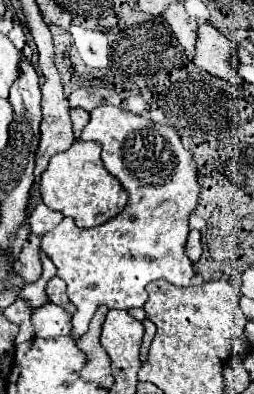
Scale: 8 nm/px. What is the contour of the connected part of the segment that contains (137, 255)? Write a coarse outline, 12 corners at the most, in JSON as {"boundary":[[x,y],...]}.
{"boundary":[[97,106],[81,140],[129,192],[41,248],[77,306],[127,310],[187,288],[199,182],[173,126]]}

